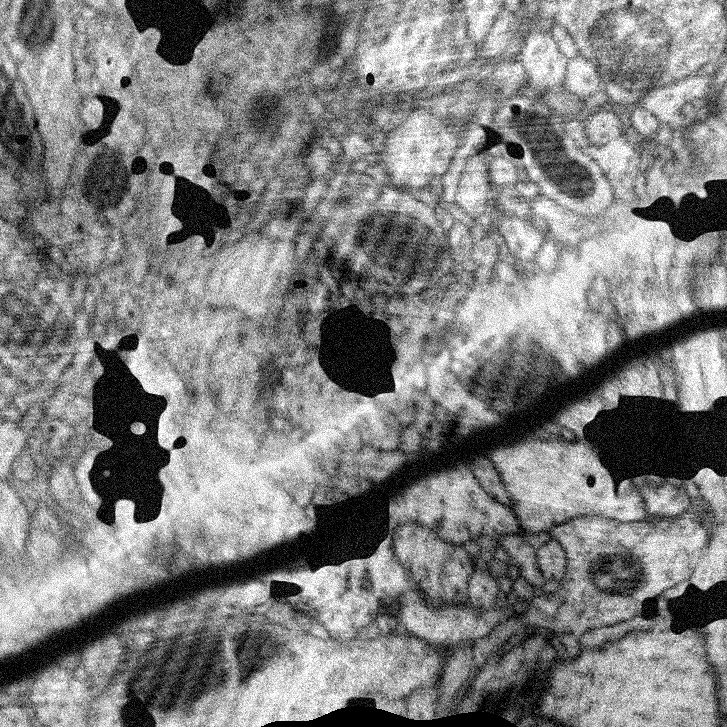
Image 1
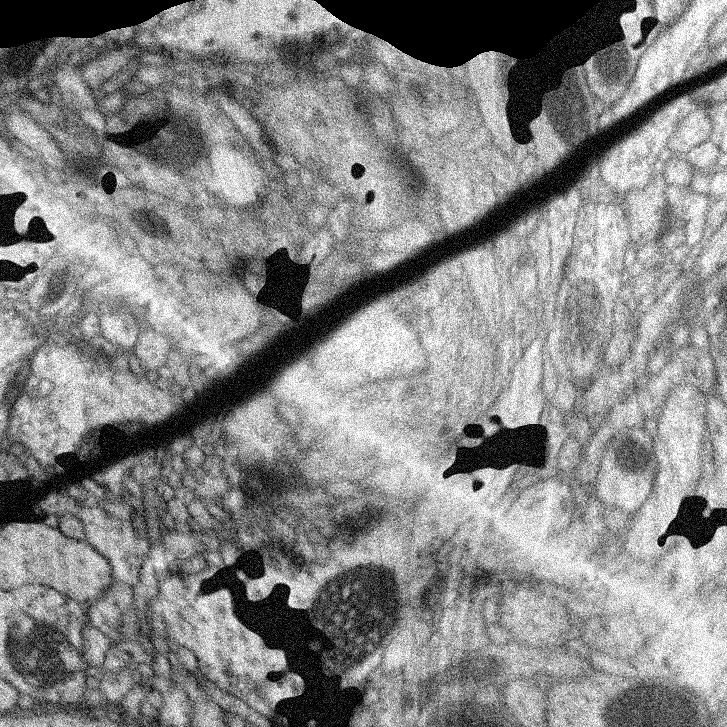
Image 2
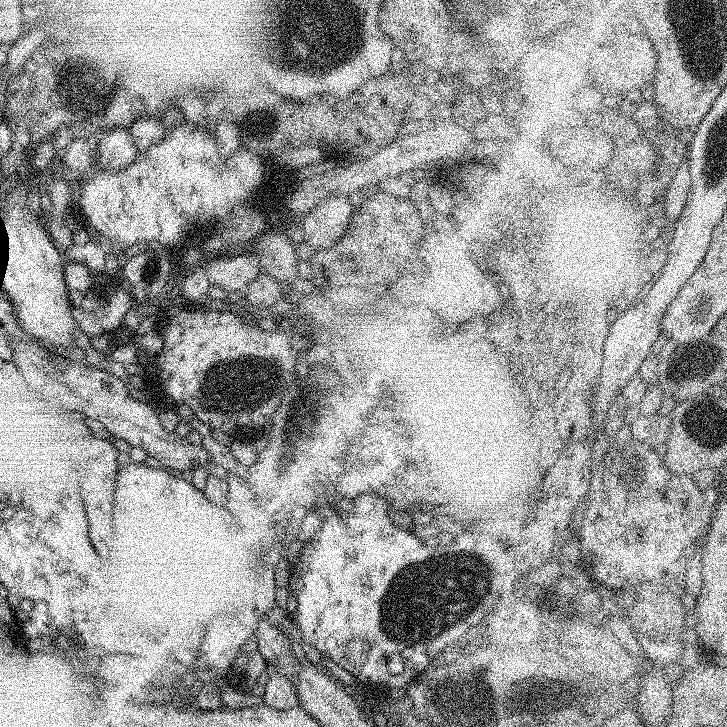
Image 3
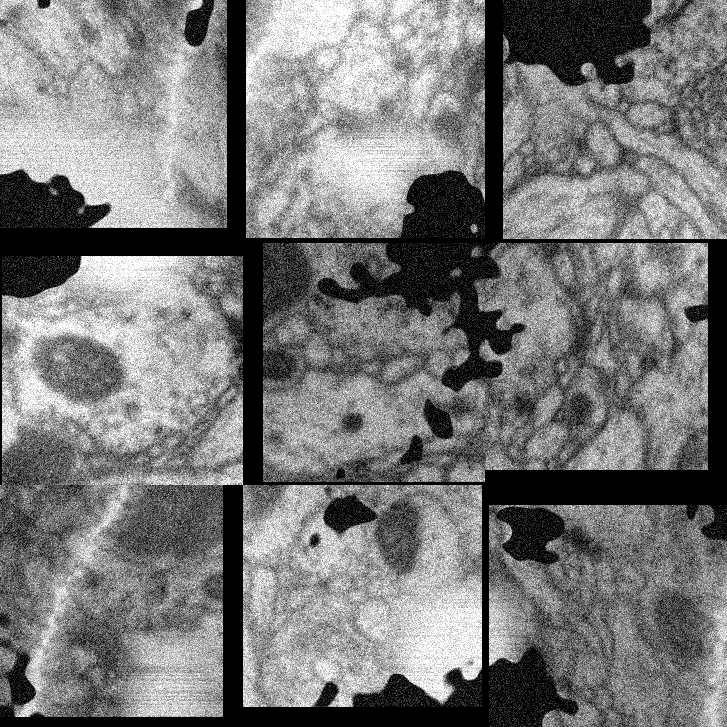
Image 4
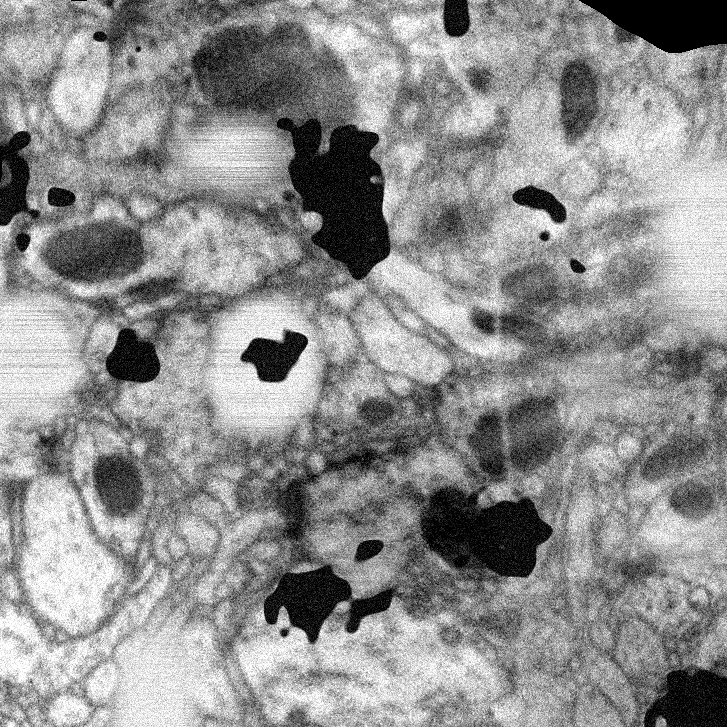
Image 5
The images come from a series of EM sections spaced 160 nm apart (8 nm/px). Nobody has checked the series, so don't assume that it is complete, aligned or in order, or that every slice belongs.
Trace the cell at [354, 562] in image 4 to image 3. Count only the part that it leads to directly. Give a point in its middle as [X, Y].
[629, 65]

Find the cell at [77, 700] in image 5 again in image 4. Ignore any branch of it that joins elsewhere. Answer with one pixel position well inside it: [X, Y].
[648, 115]

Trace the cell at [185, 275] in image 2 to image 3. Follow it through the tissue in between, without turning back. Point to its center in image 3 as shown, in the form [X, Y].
[322, 226]

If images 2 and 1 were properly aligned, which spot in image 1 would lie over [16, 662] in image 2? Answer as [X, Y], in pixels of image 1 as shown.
[645, 579]

